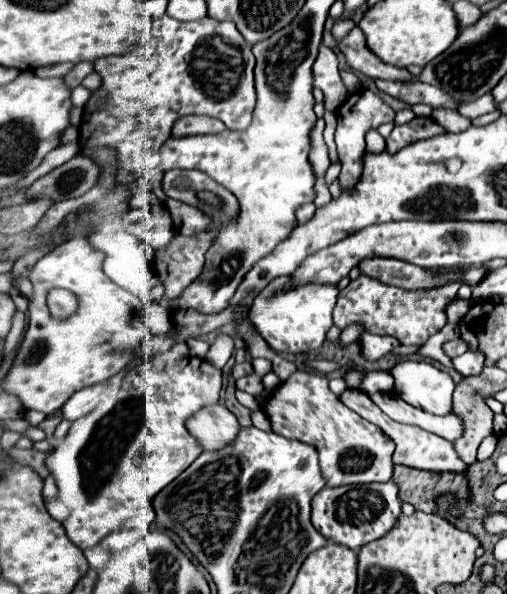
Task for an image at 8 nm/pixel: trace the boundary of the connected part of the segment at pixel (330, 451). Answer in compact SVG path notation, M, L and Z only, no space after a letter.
M298 369L272 391L262 403L262 411L270 419L274 433L310 443L318 449L322 477L328 487L390 481L394 453L392 439L340 403L340 399L328 389L328 379L322 373Z

